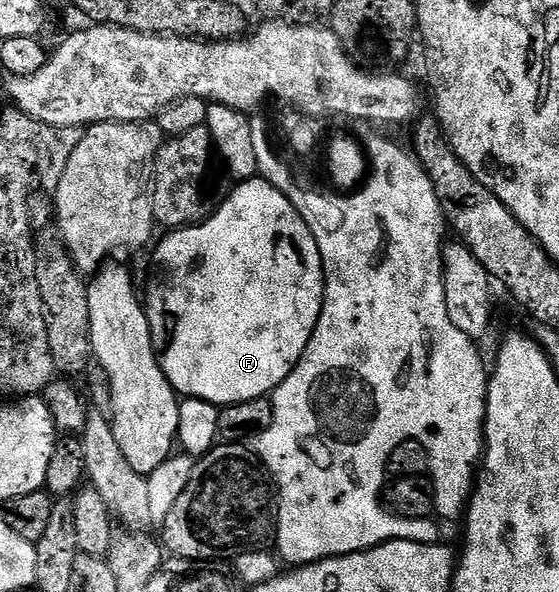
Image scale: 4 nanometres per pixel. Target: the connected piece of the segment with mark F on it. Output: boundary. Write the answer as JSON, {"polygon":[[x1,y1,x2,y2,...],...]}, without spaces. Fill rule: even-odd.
{"polygon":[[259,175,253,177,251,181,239,182,235,188,236,190,221,203,220,210,212,218,209,216,195,225,164,235,168,237,162,238,160,246,156,249,156,274,152,277,152,286,148,289,148,297,146,293,146,308,154,351,160,358,160,366,166,379,181,398,196,398,208,401,217,407,246,403,250,399,268,397,275,393,279,385,290,375,290,371,294,371,294,367,300,362,300,356,306,351,306,347,310,343,310,335,318,323,324,302,322,255,318,251,318,243,314,239,310,227,304,222,302,215,294,207,294,203,290,203,290,199,286,199,286,195,282,195,282,191,278,191,278,187,274,187]]}

